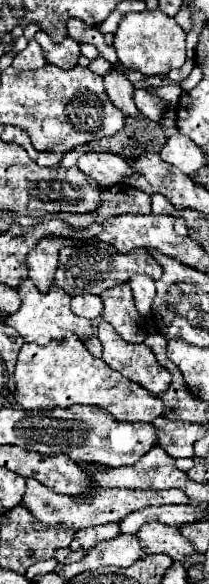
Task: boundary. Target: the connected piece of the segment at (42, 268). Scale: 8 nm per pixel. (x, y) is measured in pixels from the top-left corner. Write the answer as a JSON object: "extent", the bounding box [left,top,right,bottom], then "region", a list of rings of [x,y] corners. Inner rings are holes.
{"extent":[26,237,80,293],"region":[[[44,237],[44,241],[40,241],[36,245],[36,249],[32,249],[32,253],[28,253],[28,257],[26,257],[28,277],[38,287],[40,293],[46,293],[48,287],[54,285],[54,273],[58,269],[60,249],[72,247],[78,243],[80,241],[70,239],[70,237],[66,237],[66,239],[64,237]]]}

